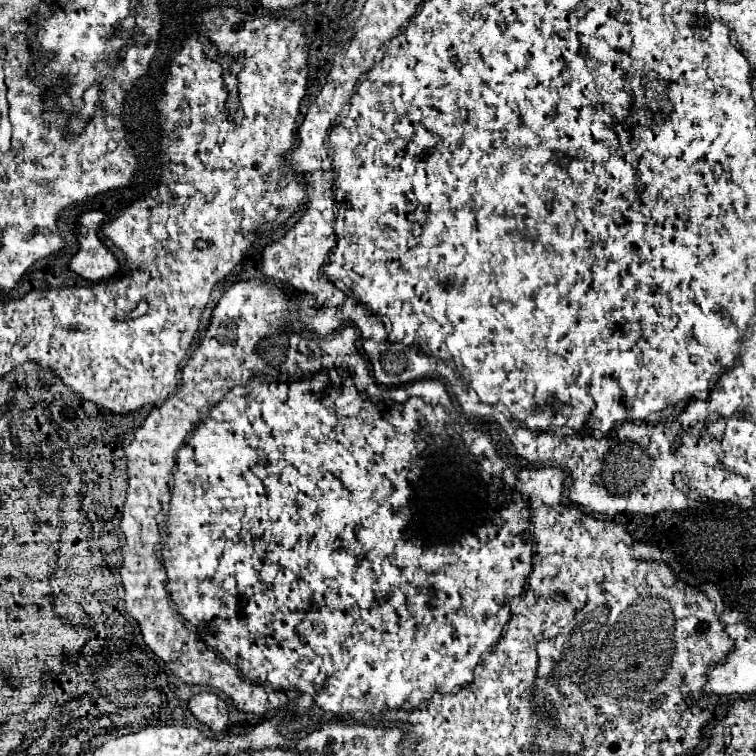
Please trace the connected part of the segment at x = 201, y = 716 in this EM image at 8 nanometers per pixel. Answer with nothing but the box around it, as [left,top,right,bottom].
[188,692,228,734]

